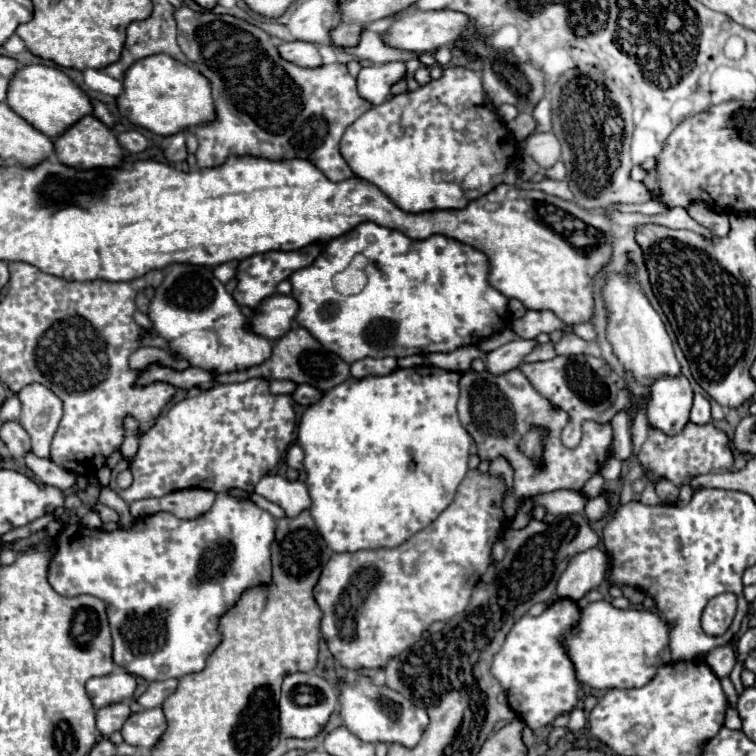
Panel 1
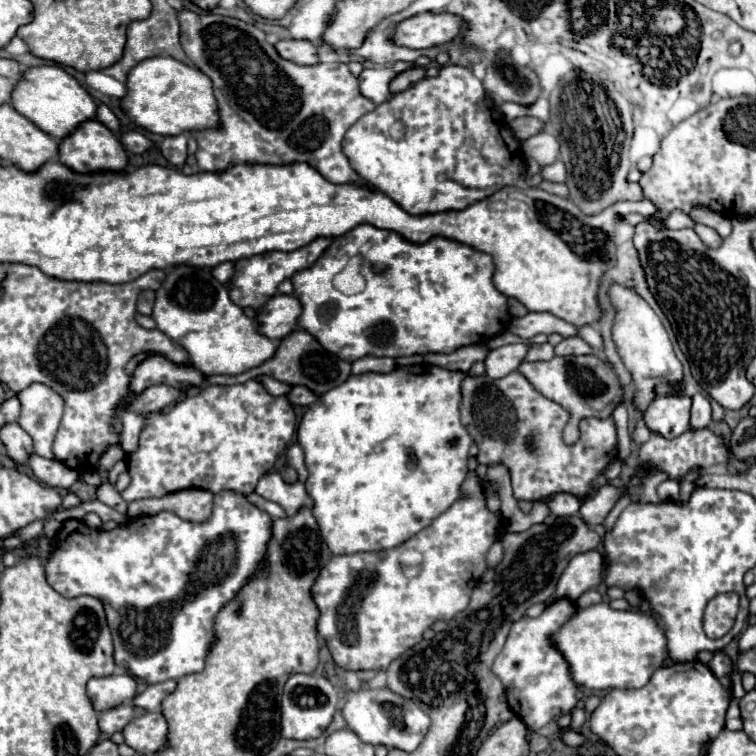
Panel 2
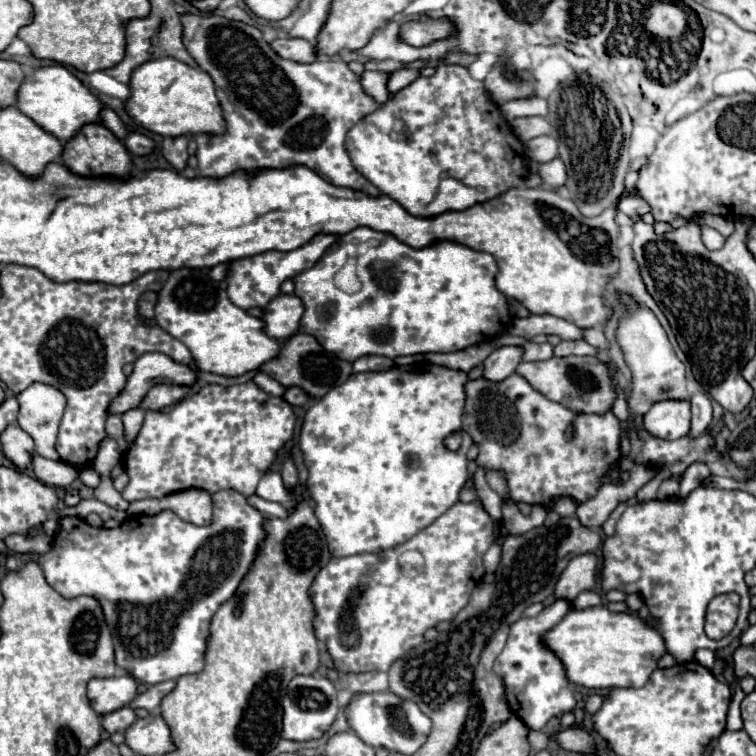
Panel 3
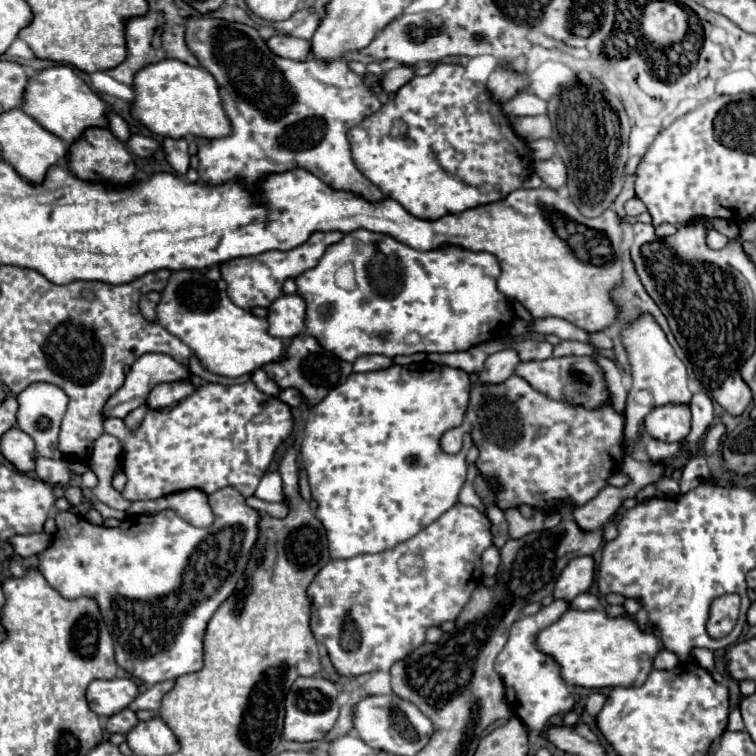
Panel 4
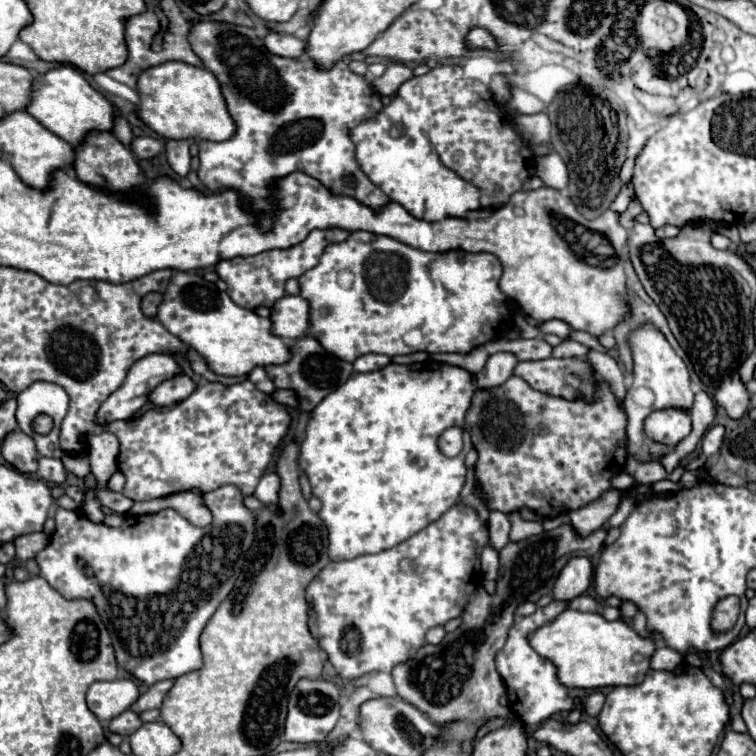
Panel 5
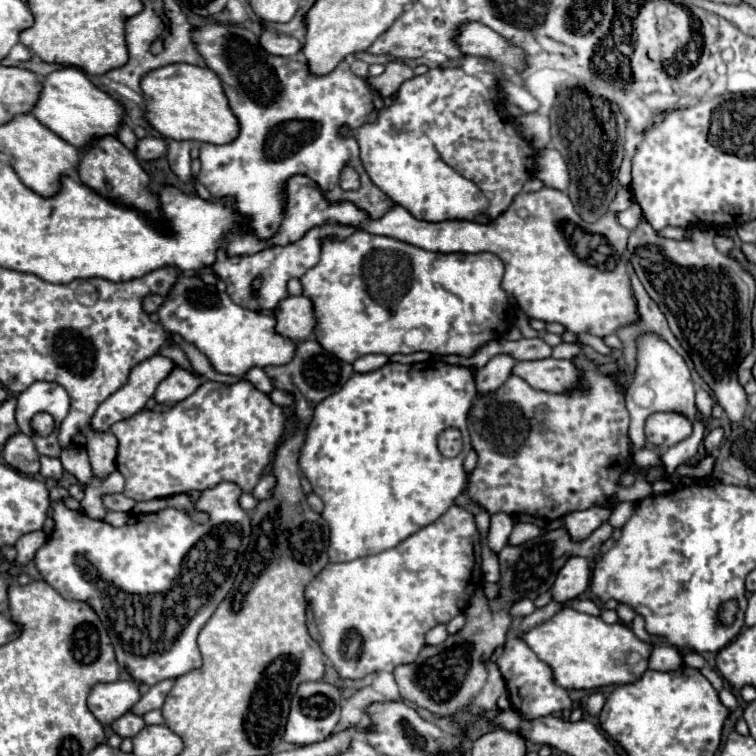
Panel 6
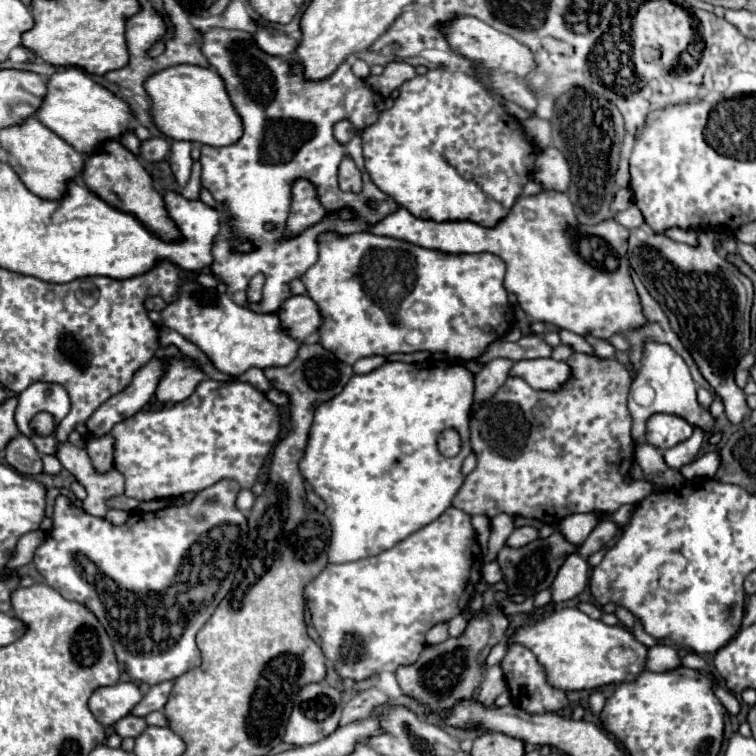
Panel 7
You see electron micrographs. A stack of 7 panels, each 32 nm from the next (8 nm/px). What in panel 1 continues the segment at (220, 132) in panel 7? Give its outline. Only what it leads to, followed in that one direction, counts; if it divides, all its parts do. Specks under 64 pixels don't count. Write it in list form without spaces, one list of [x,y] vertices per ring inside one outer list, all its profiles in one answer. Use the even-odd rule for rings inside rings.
[[[152,54],[136,60],[122,78],[122,94],[116,104],[122,116],[134,126],[146,128],[154,134],[168,136],[184,128],[214,120],[214,104],[210,96],[210,82],[190,66],[174,60],[168,54]]]

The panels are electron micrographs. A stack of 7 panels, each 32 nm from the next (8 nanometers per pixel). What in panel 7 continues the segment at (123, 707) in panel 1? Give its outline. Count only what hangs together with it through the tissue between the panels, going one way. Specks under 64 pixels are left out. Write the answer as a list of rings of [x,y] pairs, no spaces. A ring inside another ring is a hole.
[[[128,714],[128,716],[120,718],[120,720],[114,724],[114,730],[116,730],[116,734],[120,734],[122,738],[126,738],[126,736],[136,738],[138,734],[142,734],[142,732],[146,730],[146,722],[144,722],[144,718],[138,718],[138,716]]]

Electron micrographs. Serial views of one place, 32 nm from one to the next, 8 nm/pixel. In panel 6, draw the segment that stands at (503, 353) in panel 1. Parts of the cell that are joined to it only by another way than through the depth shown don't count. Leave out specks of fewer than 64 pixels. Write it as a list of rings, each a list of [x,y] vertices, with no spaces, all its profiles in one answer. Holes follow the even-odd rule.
[[[500,354],[488,360],[488,364],[476,372],[476,390],[488,394],[500,388],[506,382],[506,378],[512,374],[514,364],[516,360],[508,354]]]

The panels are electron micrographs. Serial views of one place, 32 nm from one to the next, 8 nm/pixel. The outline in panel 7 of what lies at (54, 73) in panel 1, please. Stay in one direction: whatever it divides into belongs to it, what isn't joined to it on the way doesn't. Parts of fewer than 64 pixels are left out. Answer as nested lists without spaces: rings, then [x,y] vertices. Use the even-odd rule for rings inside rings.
[[[68,68],[62,72],[56,72],[46,82],[48,90],[46,96],[36,110],[36,118],[56,132],[62,140],[66,140],[70,146],[74,146],[82,154],[94,152],[100,144],[104,144],[108,138],[118,140],[124,130],[130,130],[130,108],[128,104],[114,96],[104,86],[96,84],[90,76],[86,76],[80,68]]]

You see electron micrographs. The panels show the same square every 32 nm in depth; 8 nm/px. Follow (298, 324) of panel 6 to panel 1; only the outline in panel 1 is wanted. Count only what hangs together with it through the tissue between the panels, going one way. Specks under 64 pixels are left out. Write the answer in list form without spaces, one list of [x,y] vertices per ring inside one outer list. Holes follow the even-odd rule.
[[[272,294],[264,302],[260,302],[252,318],[248,318],[248,330],[268,340],[278,340],[292,326],[296,312],[298,302],[292,296]]]

